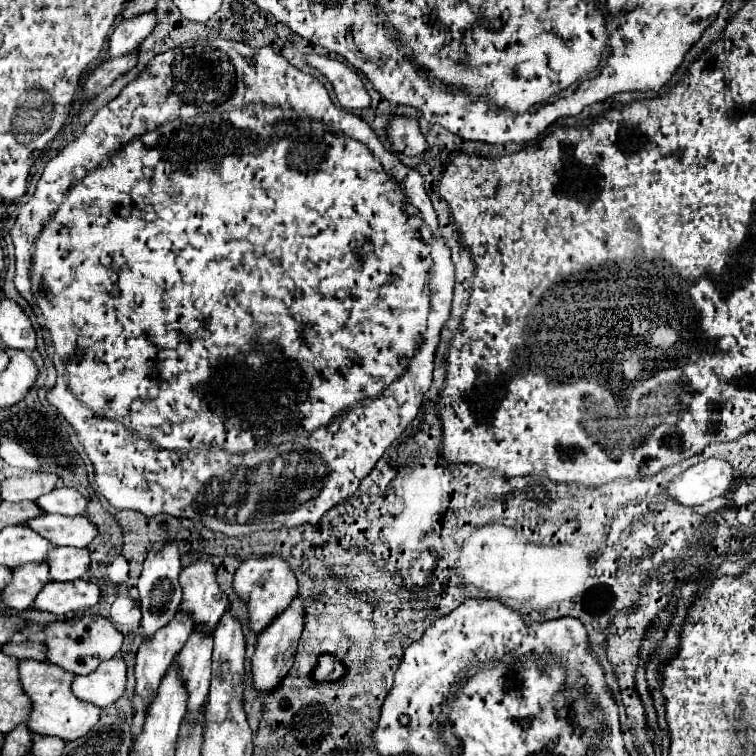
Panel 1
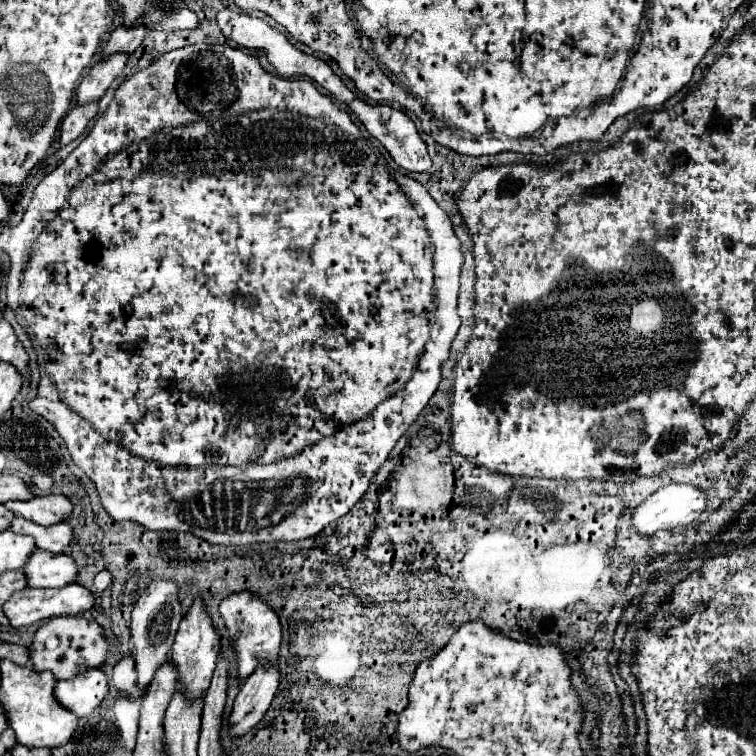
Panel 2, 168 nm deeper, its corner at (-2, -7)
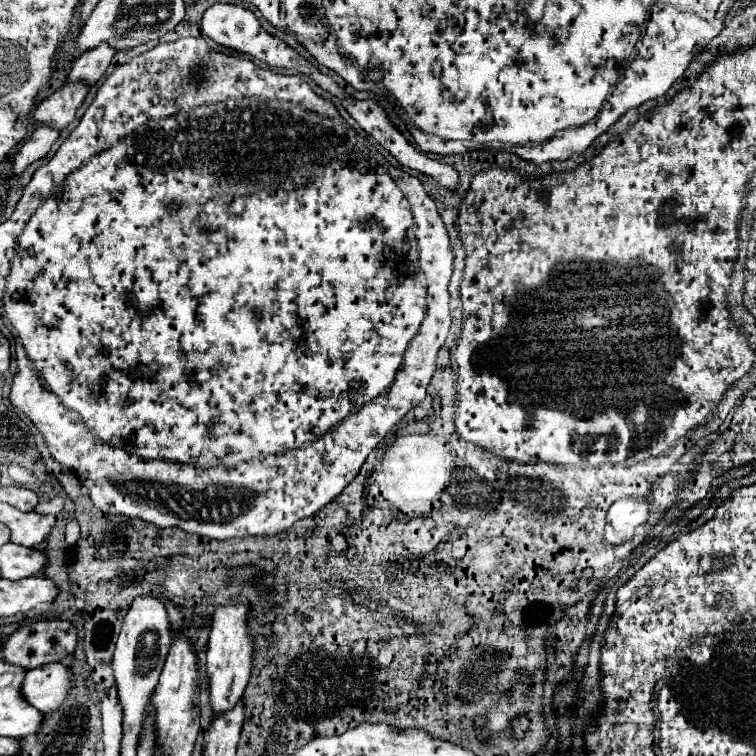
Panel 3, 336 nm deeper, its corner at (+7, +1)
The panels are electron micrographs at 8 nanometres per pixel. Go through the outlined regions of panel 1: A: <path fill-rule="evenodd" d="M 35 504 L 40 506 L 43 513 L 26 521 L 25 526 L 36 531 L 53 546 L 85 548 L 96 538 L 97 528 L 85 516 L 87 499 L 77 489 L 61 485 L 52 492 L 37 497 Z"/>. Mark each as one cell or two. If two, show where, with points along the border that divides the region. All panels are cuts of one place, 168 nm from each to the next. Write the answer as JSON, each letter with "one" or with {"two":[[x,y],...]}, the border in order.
{"A":{"two":[[43,512],[69,516],[84,514]]}}

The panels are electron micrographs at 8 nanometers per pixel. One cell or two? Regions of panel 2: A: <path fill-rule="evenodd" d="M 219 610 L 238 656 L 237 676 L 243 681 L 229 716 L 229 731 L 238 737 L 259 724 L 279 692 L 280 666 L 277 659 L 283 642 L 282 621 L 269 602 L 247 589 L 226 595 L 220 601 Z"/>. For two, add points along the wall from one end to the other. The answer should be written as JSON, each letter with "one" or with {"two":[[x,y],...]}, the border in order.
{"A":{"two":[[276,660],[273,659],[260,665],[243,681]]}}

